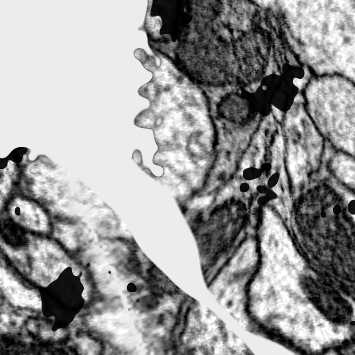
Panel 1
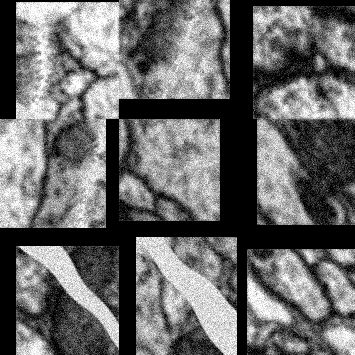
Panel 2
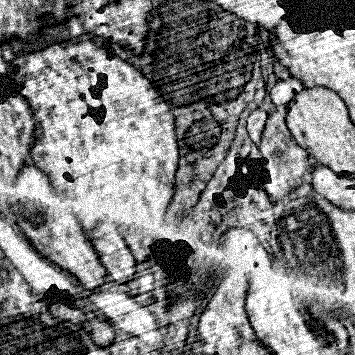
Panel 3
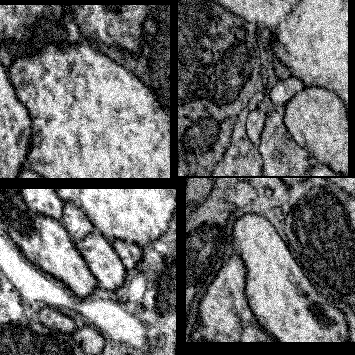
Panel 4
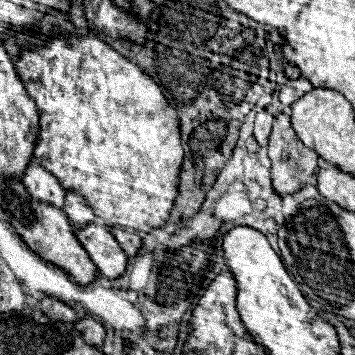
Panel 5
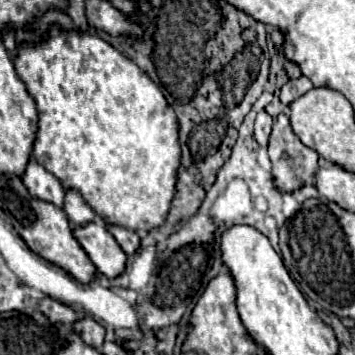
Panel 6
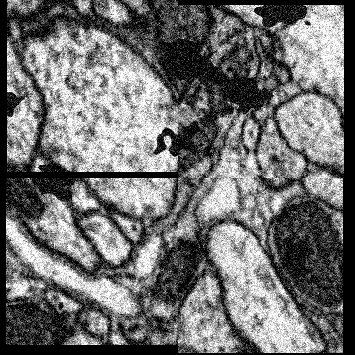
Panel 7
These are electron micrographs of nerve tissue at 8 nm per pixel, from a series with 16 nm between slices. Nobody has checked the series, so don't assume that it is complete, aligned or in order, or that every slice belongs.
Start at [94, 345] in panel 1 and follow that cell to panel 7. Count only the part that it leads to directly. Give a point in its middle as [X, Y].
[98, 324]

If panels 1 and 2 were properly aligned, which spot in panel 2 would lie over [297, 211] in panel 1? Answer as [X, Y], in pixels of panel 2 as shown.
[175, 352]

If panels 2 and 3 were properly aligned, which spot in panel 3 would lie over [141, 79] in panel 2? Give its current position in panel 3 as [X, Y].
[166, 319]

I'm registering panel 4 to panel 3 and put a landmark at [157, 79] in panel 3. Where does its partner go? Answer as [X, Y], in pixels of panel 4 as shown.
[156, 85]

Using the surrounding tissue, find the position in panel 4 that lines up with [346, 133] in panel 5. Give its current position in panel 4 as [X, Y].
[338, 131]

